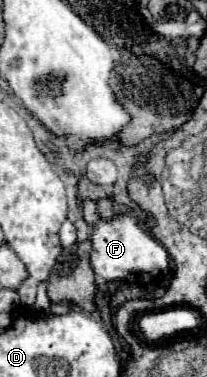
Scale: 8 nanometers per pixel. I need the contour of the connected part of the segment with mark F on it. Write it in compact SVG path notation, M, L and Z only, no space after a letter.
M84 201L84 219L94 225L92 231L92 269L96 275L104 277L106 281L124 279L124 281L138 281L138 283L152 283L162 271L168 269L168 253L166 249L144 229L138 227L136 219L128 213L116 215L112 221L104 221L96 215L96 203Z

